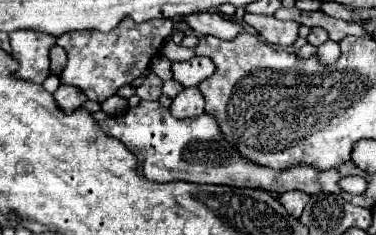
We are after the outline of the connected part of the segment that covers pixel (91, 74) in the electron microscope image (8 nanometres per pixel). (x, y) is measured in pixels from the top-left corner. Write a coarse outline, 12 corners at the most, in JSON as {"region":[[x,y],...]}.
{"region":[[171,20],[63,34],[61,82],[101,104],[163,48]]}

